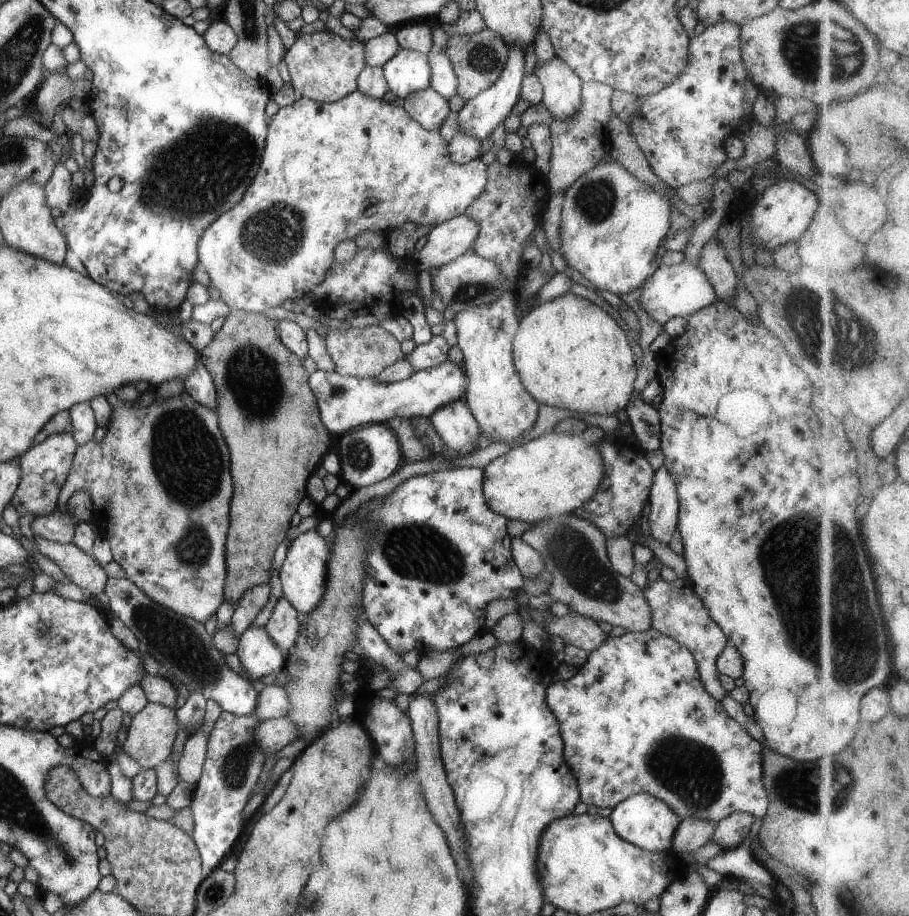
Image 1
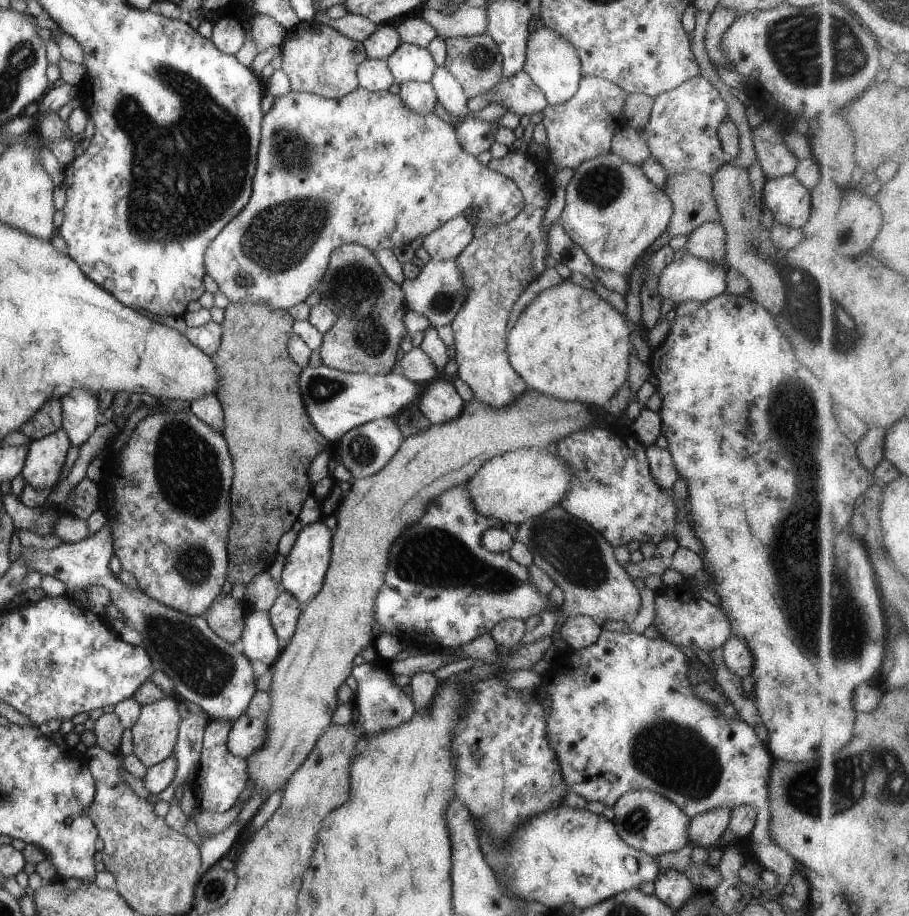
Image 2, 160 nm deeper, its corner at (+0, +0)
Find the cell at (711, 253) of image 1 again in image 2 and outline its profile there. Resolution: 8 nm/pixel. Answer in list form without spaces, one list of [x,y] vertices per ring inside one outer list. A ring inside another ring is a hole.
[[[706,221],[689,234],[685,250],[695,257],[726,265],[725,238],[725,228],[720,221]]]

